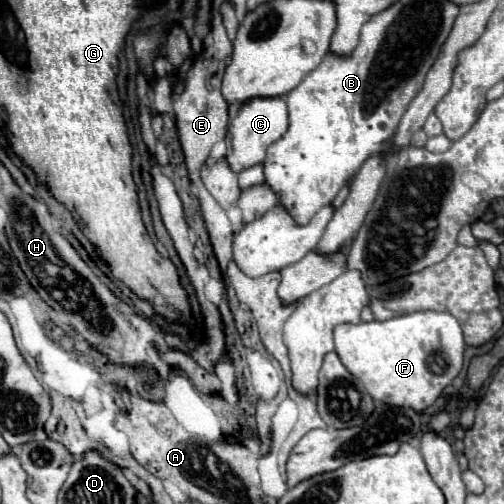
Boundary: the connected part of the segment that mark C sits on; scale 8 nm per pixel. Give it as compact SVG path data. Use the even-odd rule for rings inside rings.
M282 97L272 99L252 99L244 103L236 115L236 119L228 127L228 153L226 163L234 173L240 173L248 167L264 163L266 149L278 141L288 129L288 109Z

